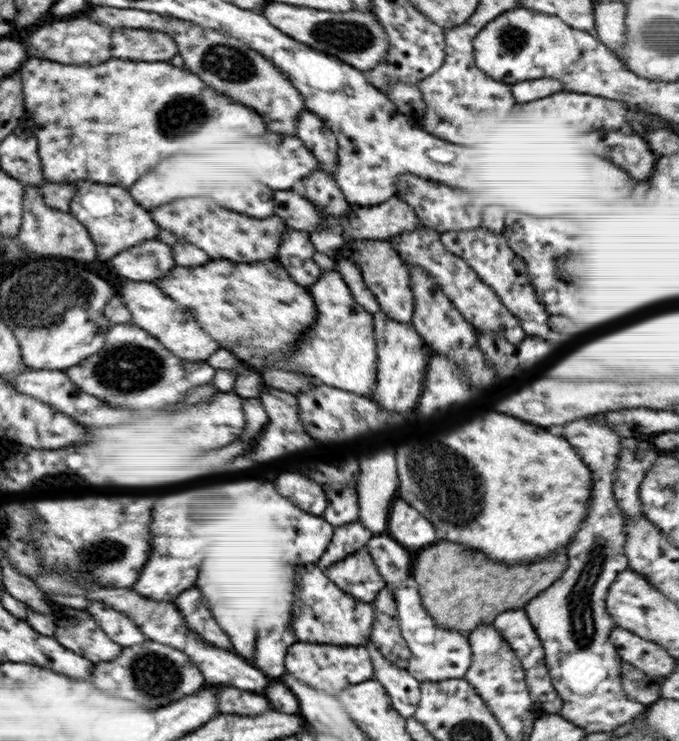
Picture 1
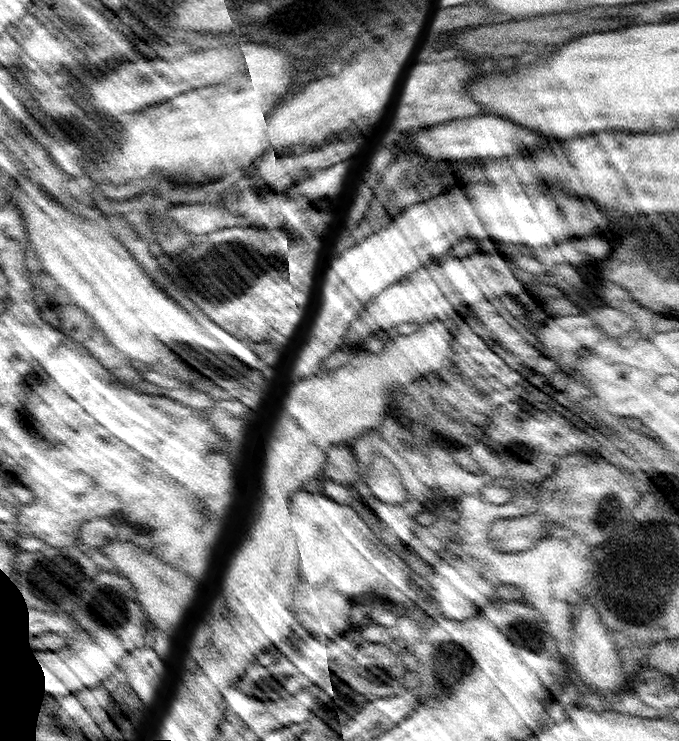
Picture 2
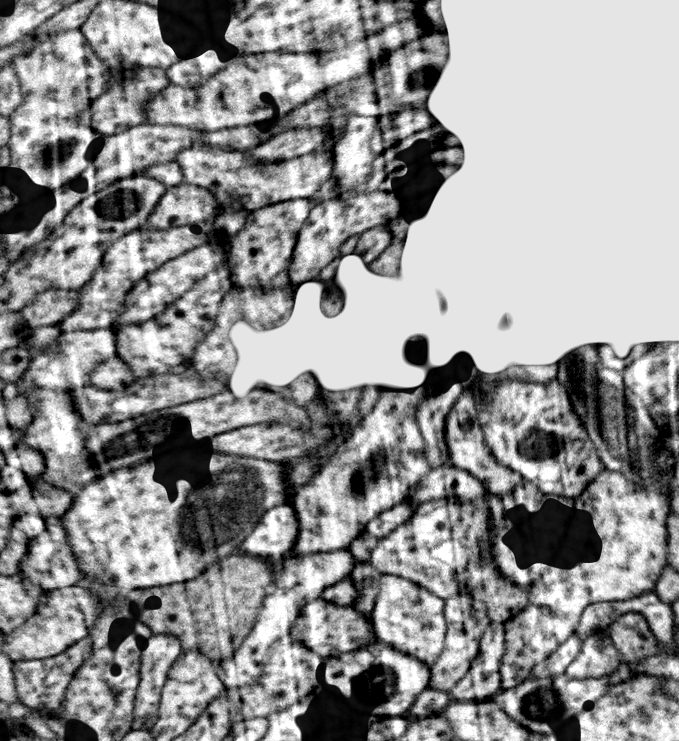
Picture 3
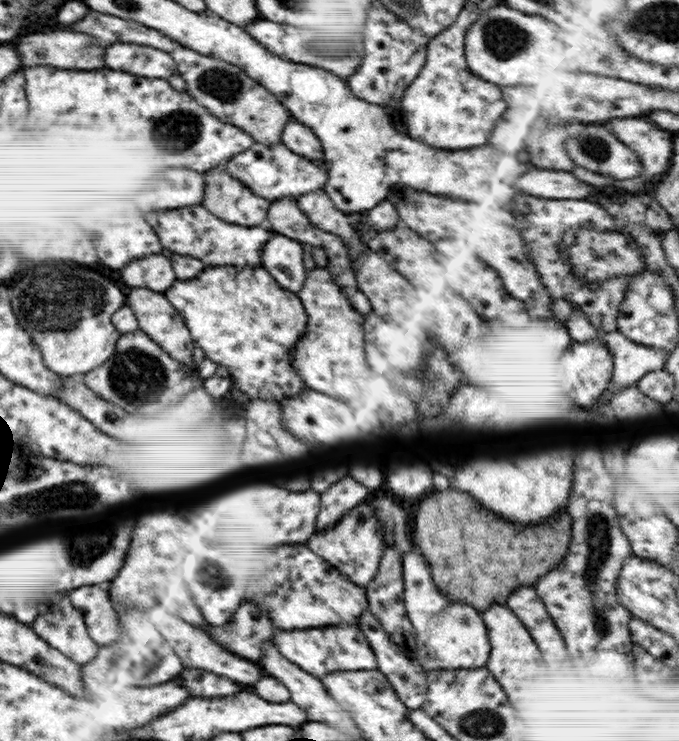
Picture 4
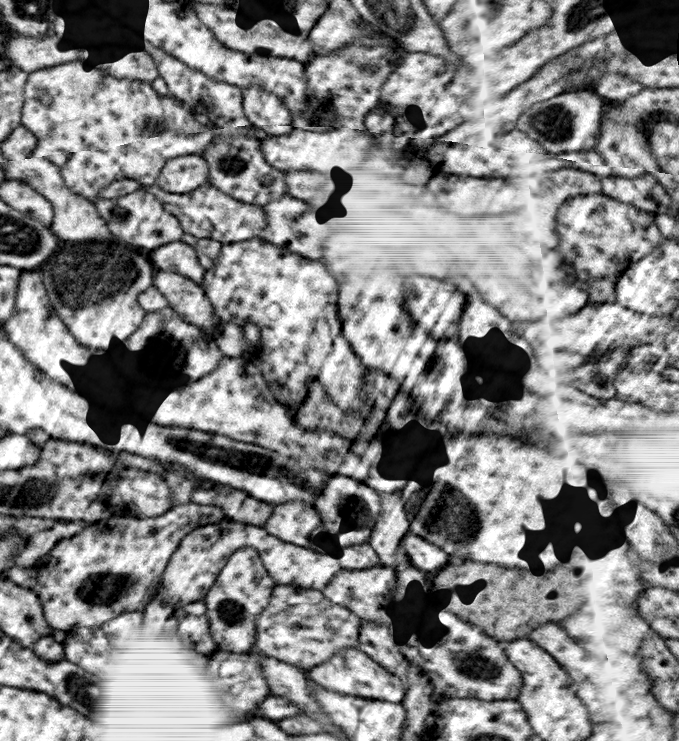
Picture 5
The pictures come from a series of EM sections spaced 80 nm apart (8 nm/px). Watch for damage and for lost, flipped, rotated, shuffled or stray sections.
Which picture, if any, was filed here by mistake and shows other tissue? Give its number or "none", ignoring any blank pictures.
2

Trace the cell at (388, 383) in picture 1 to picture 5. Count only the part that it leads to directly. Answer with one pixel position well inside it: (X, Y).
(439, 306)

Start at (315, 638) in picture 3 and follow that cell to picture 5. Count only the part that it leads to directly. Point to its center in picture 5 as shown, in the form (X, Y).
(301, 626)

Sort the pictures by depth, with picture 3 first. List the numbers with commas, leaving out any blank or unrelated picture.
3, 1, 4, 5

